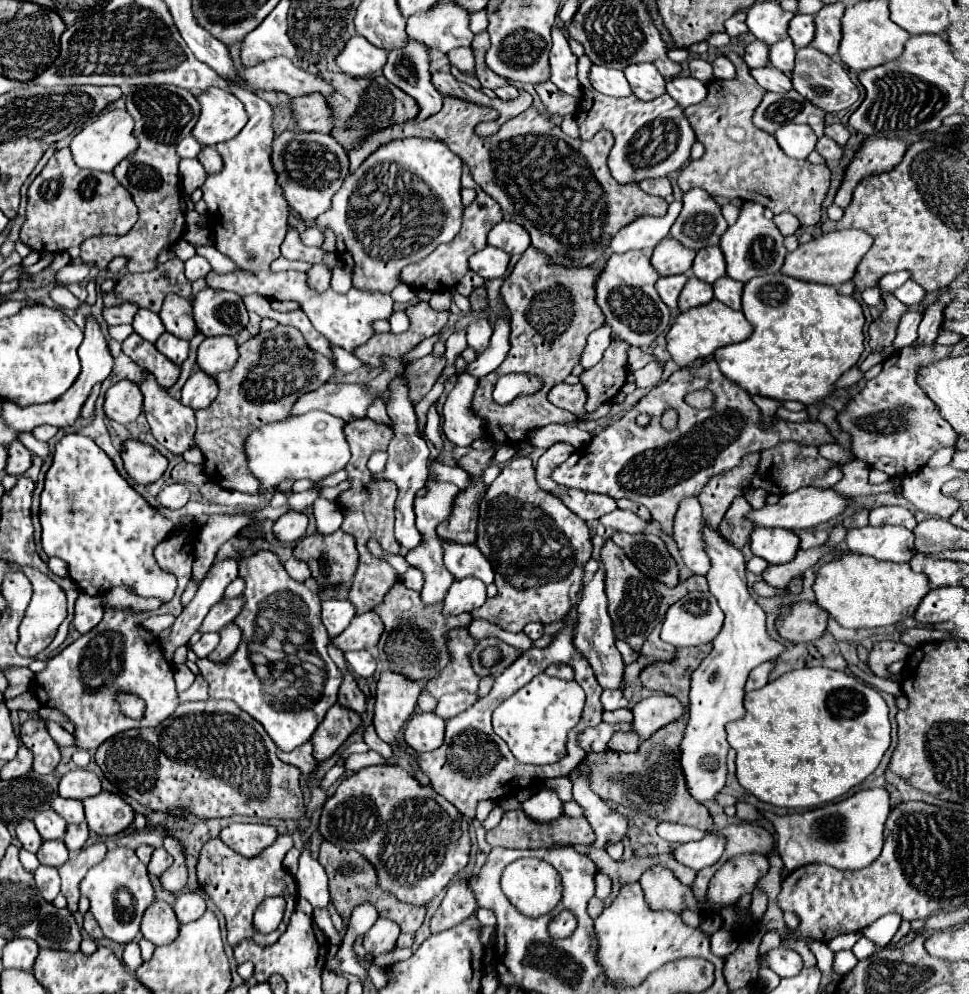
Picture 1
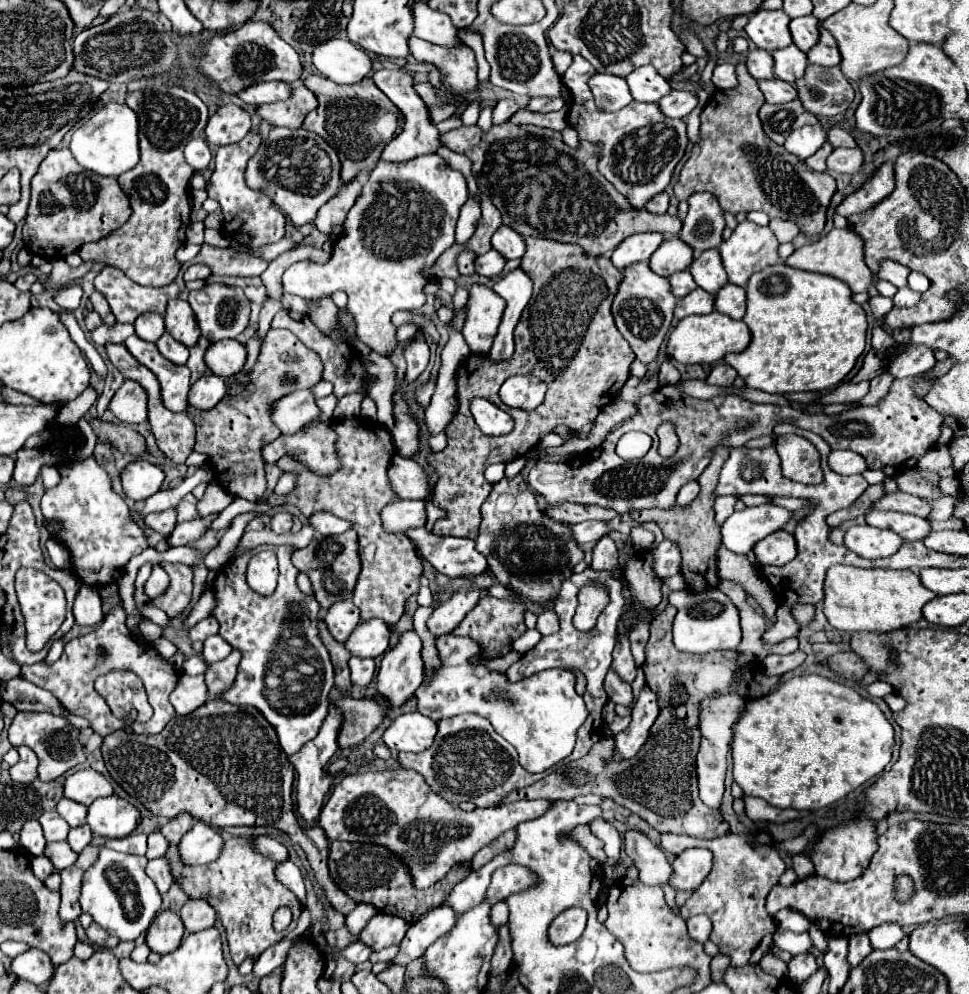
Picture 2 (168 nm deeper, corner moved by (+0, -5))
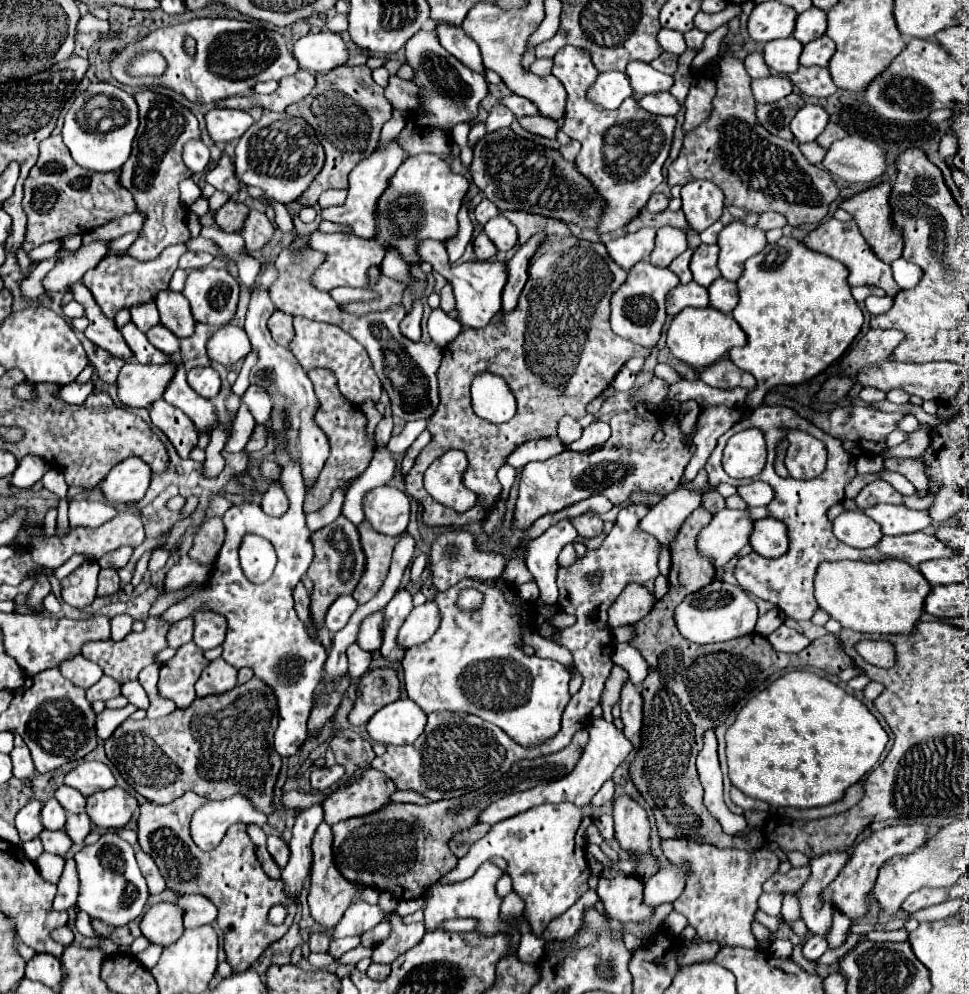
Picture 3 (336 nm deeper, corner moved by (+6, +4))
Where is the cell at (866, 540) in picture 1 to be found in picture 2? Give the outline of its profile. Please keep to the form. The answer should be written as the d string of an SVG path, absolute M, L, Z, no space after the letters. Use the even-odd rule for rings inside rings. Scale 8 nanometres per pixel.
M852 525L846 529L844 545L860 557L878 559L878 557L894 555L900 549L902 539L890 529L874 529L870 525Z

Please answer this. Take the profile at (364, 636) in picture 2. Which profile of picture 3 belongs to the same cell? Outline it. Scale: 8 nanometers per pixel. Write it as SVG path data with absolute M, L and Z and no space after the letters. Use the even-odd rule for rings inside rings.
M374 612L370 614L368 618L362 620L360 624L360 632L358 632L358 640L356 644L368 652L380 648L380 642L382 642L382 612Z

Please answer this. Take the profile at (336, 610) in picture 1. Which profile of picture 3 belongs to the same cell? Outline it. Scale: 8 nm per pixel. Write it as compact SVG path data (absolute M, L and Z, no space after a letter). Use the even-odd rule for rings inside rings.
M340 596L340 598L328 608L328 612L326 612L326 620L324 620L326 628L328 628L332 634L338 632L338 630L348 622L348 618L354 614L356 608L358 608L358 604L356 604L356 600L354 600L352 596Z

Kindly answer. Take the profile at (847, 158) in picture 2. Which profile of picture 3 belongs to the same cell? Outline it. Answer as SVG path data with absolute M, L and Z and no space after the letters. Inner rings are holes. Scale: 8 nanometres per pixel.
M860 136L836 140L822 166L846 182L874 182L886 170L886 152Z

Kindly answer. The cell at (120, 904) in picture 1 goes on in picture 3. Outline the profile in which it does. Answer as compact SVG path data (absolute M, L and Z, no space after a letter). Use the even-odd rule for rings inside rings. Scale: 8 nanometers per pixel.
M116 832L102 834L102 838L96 844L84 846L74 856L80 876L80 896L78 896L78 908L86 912L90 918L98 918L106 922L108 926L126 926L128 922L136 920L148 900L148 886L146 880L136 864L134 848L122 840Z

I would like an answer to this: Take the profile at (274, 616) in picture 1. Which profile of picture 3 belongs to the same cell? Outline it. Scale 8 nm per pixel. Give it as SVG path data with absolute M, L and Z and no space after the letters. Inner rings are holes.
M286 442L276 446L274 456L283 469L279 483L290 500L288 512L280 518L268 518L260 510L260 506L252 502L244 502L240 506L228 508L228 512L222 518L226 526L226 540L214 562L212 568L214 572L210 574L208 588L170 606L162 614L162 618L176 622L180 618L192 616L196 610L204 610L204 612L210 610L222 614L228 620L228 634L222 644L224 648L222 658L234 668L252 668L254 676L260 678L268 688L272 688L278 700L278 730L274 734L274 750L282 758L288 758L306 740L308 734L306 724L312 710L314 692L322 680L326 650L318 640L310 638L310 634L306 632L306 626L296 616L294 598L292 598L292 590L306 574L314 554L310 544L310 530L306 526L304 512L302 512L302 502L306 494L302 468L300 462L296 462L296 458L292 459L290 456ZM246 534L258 534L268 538L278 554L276 570L272 578L264 584L252 584L242 574L238 562L238 548Z

